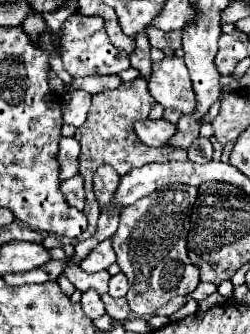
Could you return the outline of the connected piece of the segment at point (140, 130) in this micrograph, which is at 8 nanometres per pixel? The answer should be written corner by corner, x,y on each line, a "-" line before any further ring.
147,119
143,123
137,123
135,131
143,143
151,147
163,147
177,133
177,125
165,119
157,119
157,121

